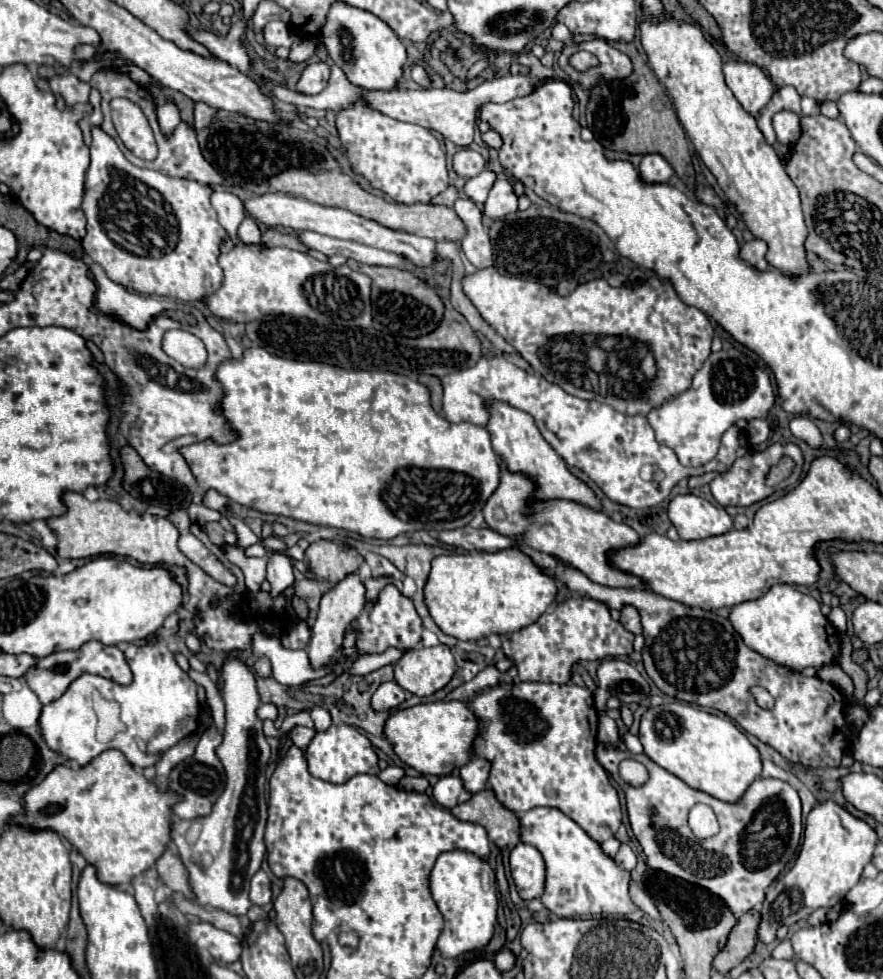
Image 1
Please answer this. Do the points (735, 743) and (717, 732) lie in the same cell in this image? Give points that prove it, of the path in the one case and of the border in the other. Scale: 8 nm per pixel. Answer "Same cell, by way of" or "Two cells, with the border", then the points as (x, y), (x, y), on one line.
Same cell, by way of (726, 737)

